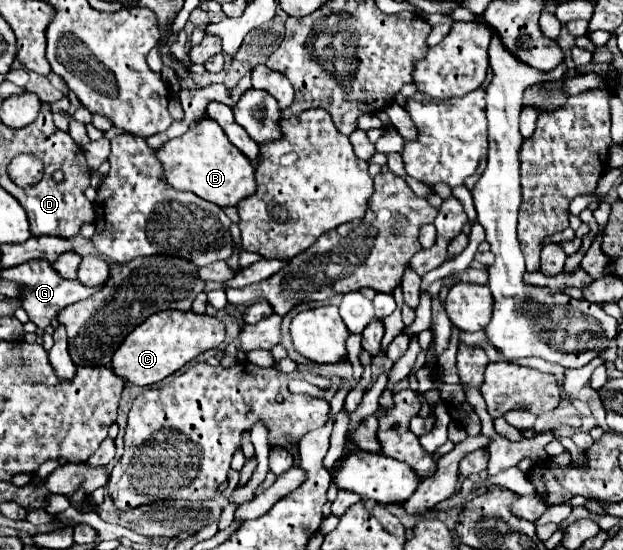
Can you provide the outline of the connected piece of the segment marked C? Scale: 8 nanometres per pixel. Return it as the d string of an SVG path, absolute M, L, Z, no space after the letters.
M161 311L147 317L135 331L127 335L127 341L123 341L123 345L119 345L115 351L111 369L125 381L147 387L173 375L203 351L219 347L223 339L225 325L217 317L197 315L193 311Z

